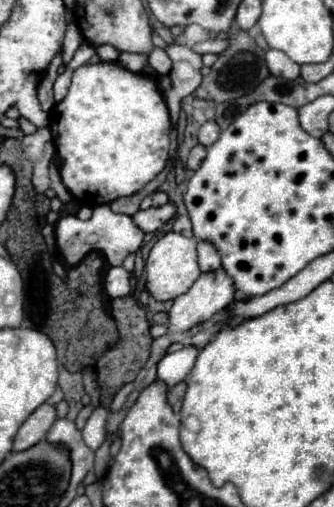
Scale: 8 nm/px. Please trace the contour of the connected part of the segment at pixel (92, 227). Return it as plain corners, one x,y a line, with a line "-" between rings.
106,203
96,205
94,215
88,221
82,221
82,219
78,219
74,215
66,215
56,223
58,249
64,255
66,263
72,265
72,267
78,265
80,259
90,251
102,251
110,265
122,265
122,261
130,253
136,253
140,249
142,239
144,239
144,231
134,223
134,219
130,215
114,213

